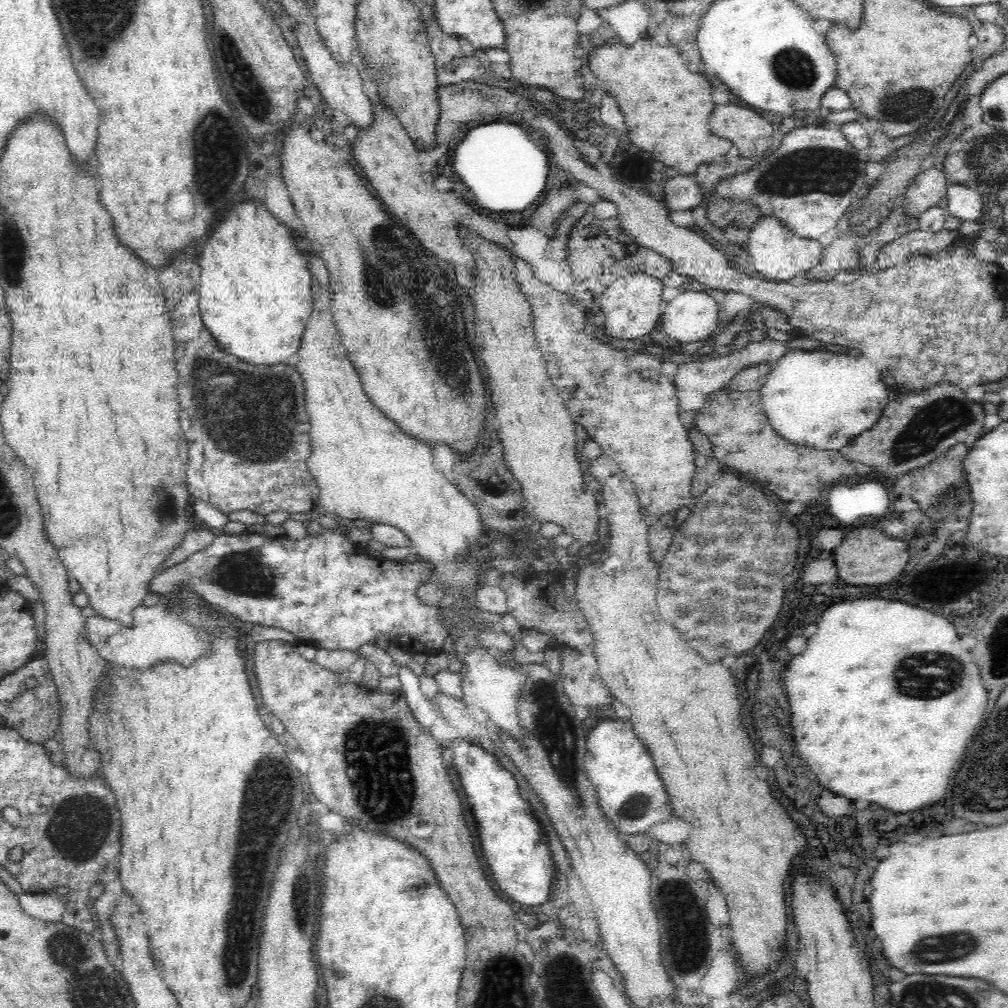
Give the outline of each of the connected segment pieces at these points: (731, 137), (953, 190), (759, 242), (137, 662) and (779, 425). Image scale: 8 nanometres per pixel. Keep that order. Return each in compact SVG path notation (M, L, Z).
M718 106L712 114L712 132L734 144L742 158L752 158L773 149L774 126L752 109Z
M949 185L947 214L964 222L979 223L984 213L982 194L966 185Z
M776 215L760 216L747 232L746 247L743 252L745 267L750 272L763 275L766 280L788 281L798 274L806 274L821 264L823 247L818 240L802 238L794 233Z
M138 605L133 611L133 623L122 626L117 620L107 619L100 615L86 618L86 631L88 641L96 647L98 654L106 661L124 667L149 667L158 659L174 659L189 665L196 657L209 650L209 640L199 628L191 628L184 624L177 616L174 618L170 612L161 605Z
M791 349L772 365L759 393L763 411L778 436L782 436L786 442L812 450L840 450L851 444L852 438L870 430L880 420L884 408L892 401L888 400L890 390L886 382L878 374L876 366L866 358L854 358L854 362L848 360L850 356L838 356L832 352Z

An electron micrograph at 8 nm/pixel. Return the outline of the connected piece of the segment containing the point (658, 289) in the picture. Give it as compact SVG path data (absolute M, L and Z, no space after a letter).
M646 267L637 268L634 274L626 274L612 282L600 300L604 314L604 334L621 340L634 340L652 333L660 323L660 304L663 300L664 283L649 274Z

